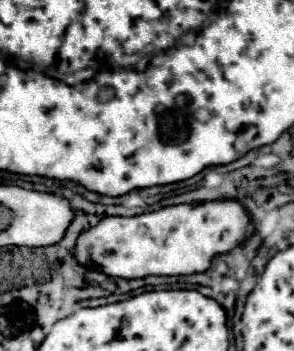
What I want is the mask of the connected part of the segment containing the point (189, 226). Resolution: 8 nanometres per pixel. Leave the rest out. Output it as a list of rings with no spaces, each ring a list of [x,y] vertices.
[[[212,200],[206,204],[178,204],[146,212],[140,216],[120,218],[108,216],[94,228],[80,232],[74,258],[84,268],[96,264],[98,272],[112,278],[144,278],[144,276],[178,276],[206,272],[216,254],[232,250],[252,234],[252,222],[234,200]]]

